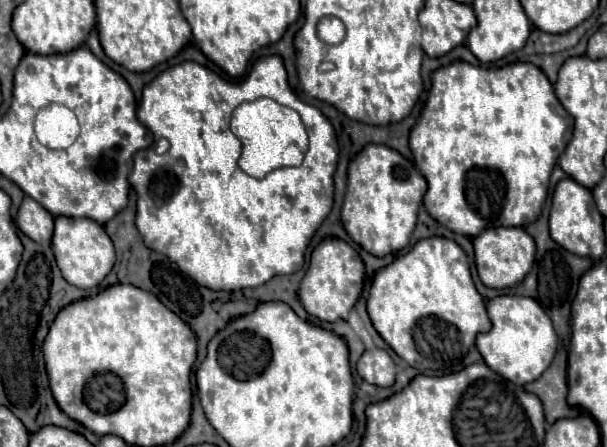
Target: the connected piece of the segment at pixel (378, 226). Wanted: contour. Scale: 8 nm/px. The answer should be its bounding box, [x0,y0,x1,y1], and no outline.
[341,144,425,256]

